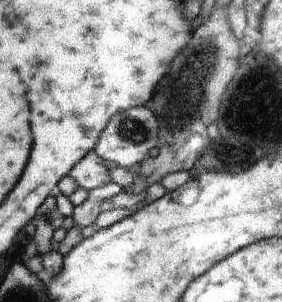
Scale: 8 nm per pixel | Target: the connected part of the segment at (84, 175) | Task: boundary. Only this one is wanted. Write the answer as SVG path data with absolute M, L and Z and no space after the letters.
M93 151L72 170L71 176L81 187L92 191L112 182L109 167L110 165L100 160L97 152Z

